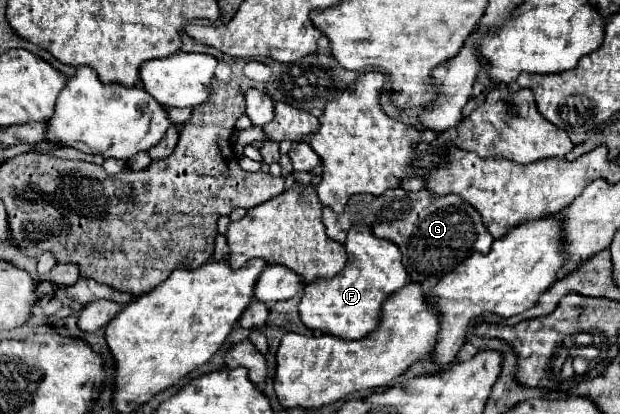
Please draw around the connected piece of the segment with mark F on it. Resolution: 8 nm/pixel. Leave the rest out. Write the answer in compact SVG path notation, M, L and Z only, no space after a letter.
M353 225L345 239L347 265L333 279L319 279L303 289L299 315L307 329L339 339L363 339L379 325L383 301L407 283L408 273L401 263L401 251L387 239L375 239L369 227Z

